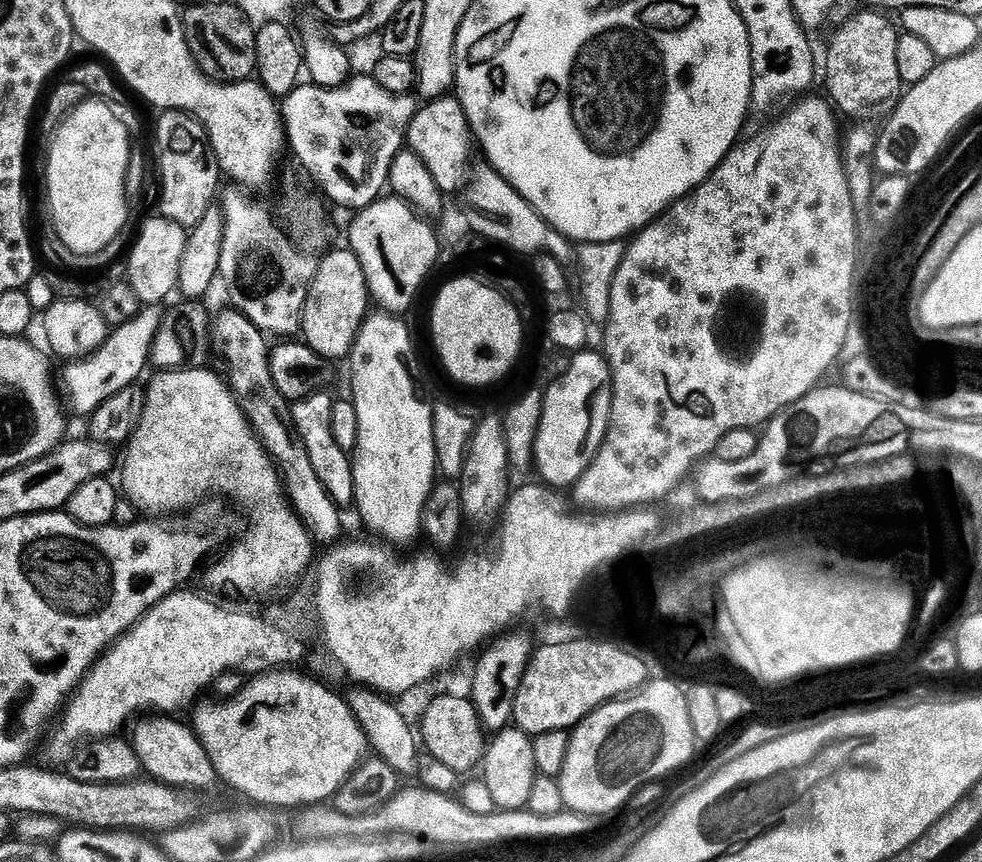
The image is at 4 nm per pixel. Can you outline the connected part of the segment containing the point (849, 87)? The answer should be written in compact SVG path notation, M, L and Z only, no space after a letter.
M863 10L864 12L860 12L857 16L852 16L848 21L845 22L844 25L840 28L840 33L837 34L836 37L832 40L832 45L828 48L828 57L823 57L822 60L822 76L825 76L824 84L828 87L828 93L826 93L827 99L831 101L834 105L835 111L839 113L841 117L849 116L852 120L872 120L876 115L879 114L883 108L886 110L891 109L893 105L899 101L902 95L902 85L900 83L900 75L898 74L898 28L895 23L891 24L890 21L887 20L887 15L881 14L876 10Z

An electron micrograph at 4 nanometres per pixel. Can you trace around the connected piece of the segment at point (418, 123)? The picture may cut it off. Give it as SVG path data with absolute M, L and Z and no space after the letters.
M441 98L428 103L417 111L406 129L406 144L415 152L422 162L426 162L426 170L434 174L434 182L445 193L455 193L466 178L468 161L468 140L470 144L470 129L468 119L464 116L464 108L459 99Z

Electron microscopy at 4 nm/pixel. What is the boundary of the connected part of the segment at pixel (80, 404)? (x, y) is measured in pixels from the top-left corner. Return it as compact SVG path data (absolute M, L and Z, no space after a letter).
M141 307L138 315L119 325L95 354L82 362L72 362L65 367L68 369L64 372L64 380L68 383L72 404L78 411L91 414L98 406L102 406L102 402L106 402L106 398L133 387L132 383L143 374L144 367L149 367L152 343L160 329L161 319L159 307Z

